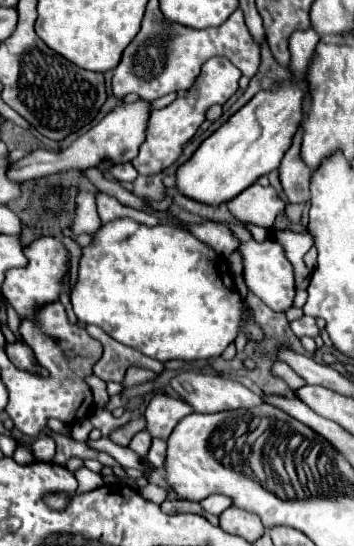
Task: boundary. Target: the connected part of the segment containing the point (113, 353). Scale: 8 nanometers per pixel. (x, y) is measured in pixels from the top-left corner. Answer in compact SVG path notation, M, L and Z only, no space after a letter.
M87 324L85 330L87 330L87 334L91 338L97 338L103 344L103 356L93 368L93 374L99 376L103 382L123 382L125 370L129 366L149 368L149 370L153 370L157 374L161 374L165 370L165 366L161 362L155 362L153 358L147 358L145 354L139 354L137 350L131 350L131 348L127 348L123 344L117 344L99 326Z

